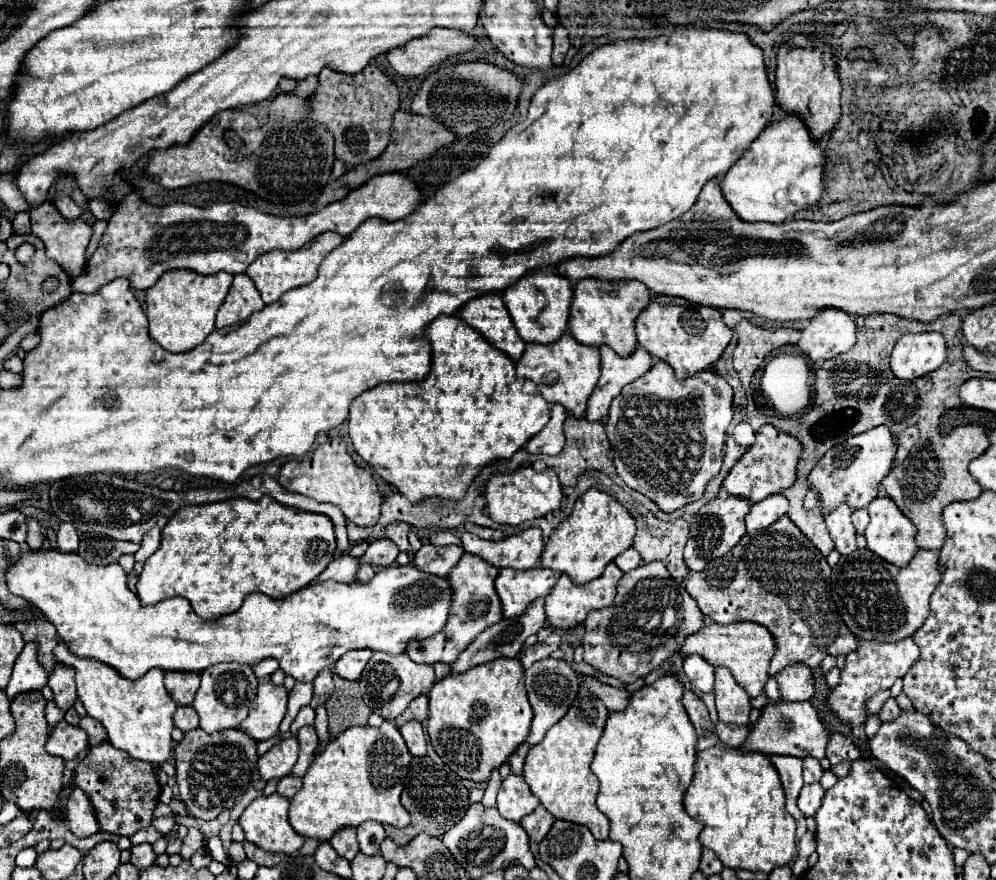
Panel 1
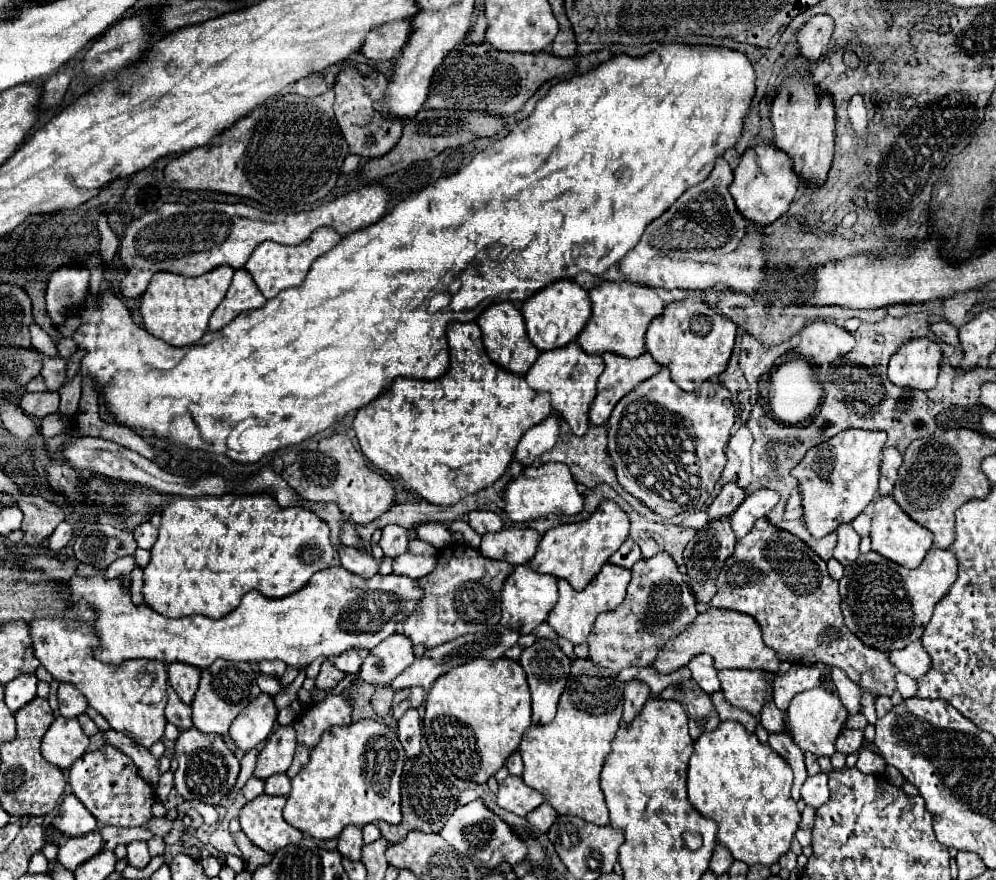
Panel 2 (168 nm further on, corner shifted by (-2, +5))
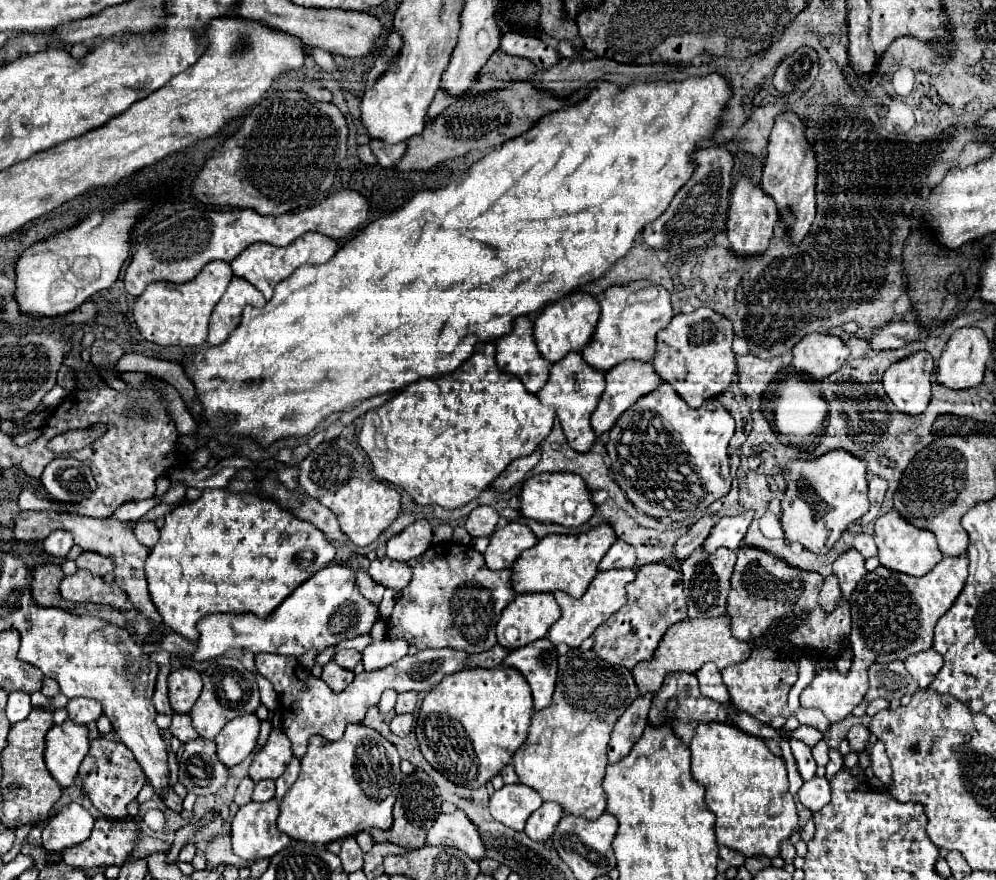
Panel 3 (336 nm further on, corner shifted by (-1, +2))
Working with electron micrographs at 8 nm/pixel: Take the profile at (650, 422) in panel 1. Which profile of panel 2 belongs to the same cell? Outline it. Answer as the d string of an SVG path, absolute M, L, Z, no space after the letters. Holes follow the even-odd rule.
M666 367L654 379L640 383L630 395L618 401L608 419L608 447L614 461L618 483L646 507L662 517L674 517L684 511L698 511L712 495L716 481L726 467L726 443L734 425L734 409L730 391L722 383L704 383L698 391L686 393L670 379Z

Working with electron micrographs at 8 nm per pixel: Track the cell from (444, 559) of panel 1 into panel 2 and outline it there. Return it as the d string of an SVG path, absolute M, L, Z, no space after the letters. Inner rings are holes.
M414 539L414 543L410 543L406 553L394 557L392 573L404 575L410 579L420 579L434 569L434 555L436 555L436 549L430 543Z

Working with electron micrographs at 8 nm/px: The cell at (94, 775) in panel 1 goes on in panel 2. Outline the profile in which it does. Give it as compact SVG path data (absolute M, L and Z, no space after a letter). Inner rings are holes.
M102 745L96 751L88 751L86 755L82 755L82 759L78 759L72 767L70 767L70 785L74 795L88 807L88 811L106 825L120 825L120 827L138 827L144 825L150 817L152 817L152 803L154 803L154 791L148 783L144 783L138 777L138 769L134 765L134 761L124 755L118 747L112 745Z

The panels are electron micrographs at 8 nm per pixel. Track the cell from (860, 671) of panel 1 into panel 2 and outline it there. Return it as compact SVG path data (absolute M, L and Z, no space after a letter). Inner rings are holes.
M914 641L900 651L892 651L890 659L898 667L900 673L910 675L912 679L924 677L930 669L930 655L924 651L920 641Z

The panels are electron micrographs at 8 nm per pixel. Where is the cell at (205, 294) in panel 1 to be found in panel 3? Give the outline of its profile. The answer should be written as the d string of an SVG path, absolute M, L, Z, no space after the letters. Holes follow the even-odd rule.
M223 260L209 262L193 280L185 284L155 282L151 284L133 306L133 318L147 342L161 346L199 346L207 340L207 324L215 304L221 300L233 278L231 266Z

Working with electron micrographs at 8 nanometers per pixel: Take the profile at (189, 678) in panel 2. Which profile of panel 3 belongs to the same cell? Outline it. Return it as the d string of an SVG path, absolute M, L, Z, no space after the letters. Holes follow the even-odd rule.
M175 668L169 674L169 700L177 714L187 714L201 694L201 674L195 668Z

